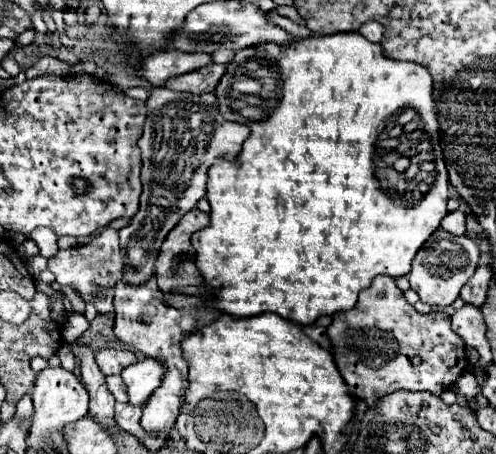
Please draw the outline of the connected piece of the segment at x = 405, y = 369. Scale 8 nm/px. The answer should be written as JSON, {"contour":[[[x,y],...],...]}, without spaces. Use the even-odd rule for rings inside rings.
{"contour":[[[377,275],[367,289],[361,315],[351,315],[347,311],[335,313],[333,325],[327,327],[327,335],[333,343],[335,363],[349,391],[369,407],[375,407],[375,399],[397,389],[441,395],[467,369],[465,343],[451,329],[451,317],[445,311],[431,311],[429,315],[417,313],[397,289],[395,279],[387,275]],[[413,357],[421,357],[417,367],[411,365]]]}

